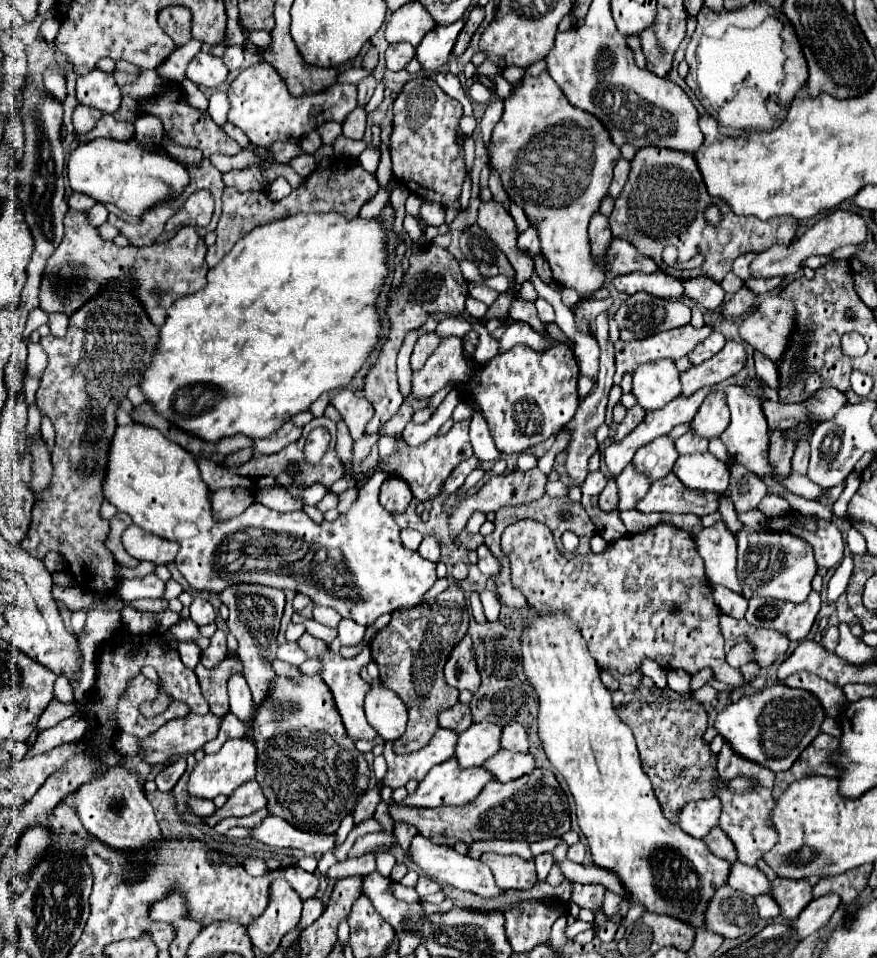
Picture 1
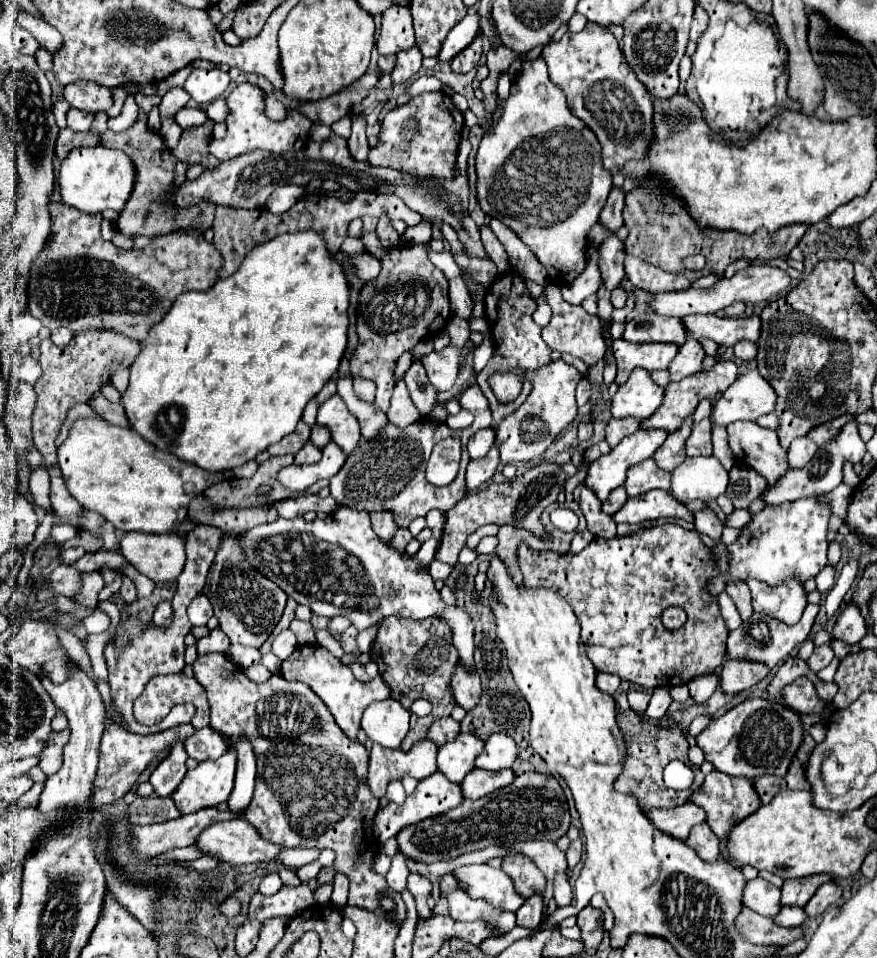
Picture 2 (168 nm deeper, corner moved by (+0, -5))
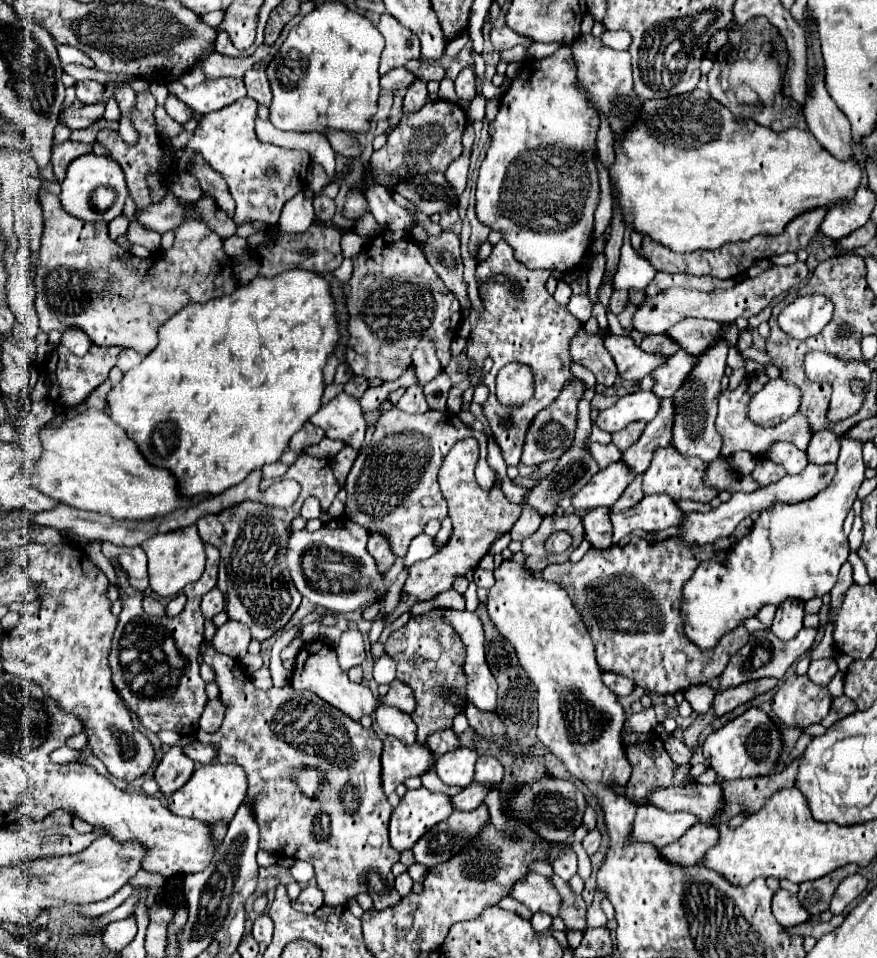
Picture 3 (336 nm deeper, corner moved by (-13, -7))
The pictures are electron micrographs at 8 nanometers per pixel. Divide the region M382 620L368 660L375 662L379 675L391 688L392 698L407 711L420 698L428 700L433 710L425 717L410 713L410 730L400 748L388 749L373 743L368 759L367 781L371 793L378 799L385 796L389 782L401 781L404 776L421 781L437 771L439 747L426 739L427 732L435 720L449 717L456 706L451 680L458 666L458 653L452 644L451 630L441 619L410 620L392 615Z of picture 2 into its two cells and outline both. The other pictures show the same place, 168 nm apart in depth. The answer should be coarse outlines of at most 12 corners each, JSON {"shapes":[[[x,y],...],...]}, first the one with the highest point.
{"shapes":[[[441,619],[382,620],[368,660],[410,713],[406,751],[456,706]],[[430,740],[410,750],[373,743],[368,785],[385,796],[389,782],[421,781],[437,771],[439,747]]]}

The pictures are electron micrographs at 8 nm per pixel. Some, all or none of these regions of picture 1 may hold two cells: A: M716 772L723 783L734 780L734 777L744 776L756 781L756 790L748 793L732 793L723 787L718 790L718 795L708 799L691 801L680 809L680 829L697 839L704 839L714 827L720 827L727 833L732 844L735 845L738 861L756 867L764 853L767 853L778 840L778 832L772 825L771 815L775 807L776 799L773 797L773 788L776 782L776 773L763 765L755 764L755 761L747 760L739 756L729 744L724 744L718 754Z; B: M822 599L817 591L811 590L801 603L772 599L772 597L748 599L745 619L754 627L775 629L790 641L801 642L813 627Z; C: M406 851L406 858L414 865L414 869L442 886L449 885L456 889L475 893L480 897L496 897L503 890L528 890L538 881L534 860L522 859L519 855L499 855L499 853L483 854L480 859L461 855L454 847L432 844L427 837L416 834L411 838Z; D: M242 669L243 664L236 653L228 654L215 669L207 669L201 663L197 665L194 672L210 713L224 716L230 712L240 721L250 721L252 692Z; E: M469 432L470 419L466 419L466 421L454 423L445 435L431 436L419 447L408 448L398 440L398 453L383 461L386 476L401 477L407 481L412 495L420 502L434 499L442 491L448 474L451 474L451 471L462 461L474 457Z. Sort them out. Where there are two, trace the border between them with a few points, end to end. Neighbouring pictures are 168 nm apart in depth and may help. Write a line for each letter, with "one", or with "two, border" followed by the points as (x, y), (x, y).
A: two, border (715, 796), (721, 803), (719, 826)
B: one
C: two, border (479, 859), (491, 871), (495, 883), (502, 890)
D: two, border (241, 672), (235, 671), (227, 679), (227, 696), (230, 711)
E: one

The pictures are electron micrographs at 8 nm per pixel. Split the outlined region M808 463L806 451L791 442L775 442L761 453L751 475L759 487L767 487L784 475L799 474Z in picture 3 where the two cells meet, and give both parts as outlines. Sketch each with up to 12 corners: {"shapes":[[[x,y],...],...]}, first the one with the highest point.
{"shapes":[[[786,441],[770,445],[760,458],[799,474],[809,463],[806,451]],[[758,458],[751,475],[759,487],[781,480],[782,467]]]}

